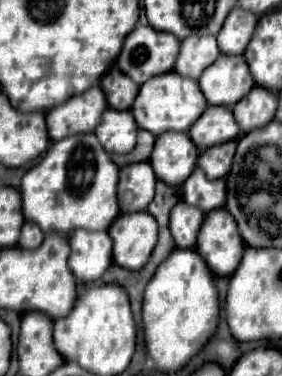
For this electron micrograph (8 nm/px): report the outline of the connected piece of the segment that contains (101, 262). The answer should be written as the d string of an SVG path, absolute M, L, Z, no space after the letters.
M77 229L77 233L71 233L69 243L69 267L79 283L99 279L111 265L113 243L107 231L89 233L87 229Z

